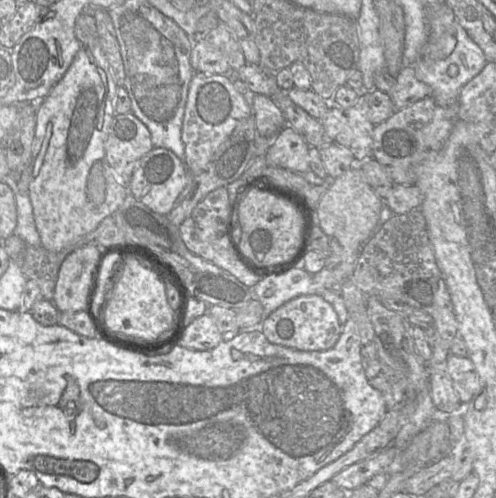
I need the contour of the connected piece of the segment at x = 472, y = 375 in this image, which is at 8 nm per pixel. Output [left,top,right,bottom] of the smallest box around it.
[445,354,479,403]

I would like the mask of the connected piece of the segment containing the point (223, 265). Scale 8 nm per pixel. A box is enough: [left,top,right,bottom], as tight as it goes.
[179,187,268,288]

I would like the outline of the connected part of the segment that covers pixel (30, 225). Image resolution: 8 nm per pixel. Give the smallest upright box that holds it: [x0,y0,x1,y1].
[1,175,41,246]

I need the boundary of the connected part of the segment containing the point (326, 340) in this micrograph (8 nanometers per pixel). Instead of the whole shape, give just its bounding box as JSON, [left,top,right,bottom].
[261,295,342,351]

